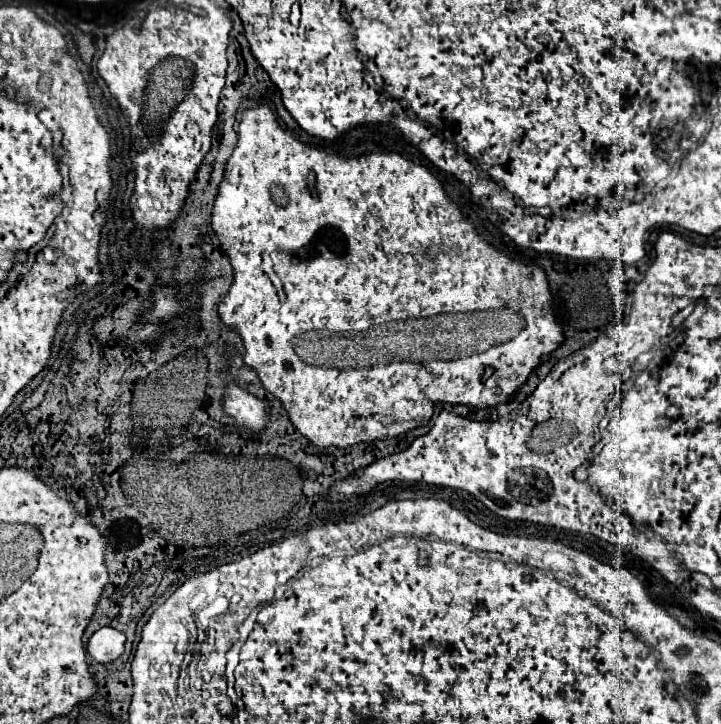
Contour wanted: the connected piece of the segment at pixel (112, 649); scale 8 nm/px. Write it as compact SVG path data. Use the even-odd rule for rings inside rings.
M103 626L101 630L97 630L91 636L91 640L87 644L87 652L97 662L109 664L123 654L123 646L125 646L125 634L111 626Z

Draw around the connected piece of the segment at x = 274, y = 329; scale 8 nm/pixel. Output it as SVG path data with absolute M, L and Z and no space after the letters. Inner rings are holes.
M265 104L243 112L237 138L237 146L225 164L223 182L219 184L211 216L211 228L233 266L233 284L227 298L219 304L219 316L223 324L239 332L245 348L243 362L257 372L263 388L281 400L291 424L317 448L347 448L359 442L397 438L413 428L429 424L437 404L495 408L509 402L541 364L541 358L551 354L565 340L563 326L557 322L553 310L553 296L545 270L535 264L513 260L487 244L483 236L477 234L473 222L463 216L461 208L445 194L441 182L425 166L405 160L399 152L385 152L379 146L373 152L355 158L325 154L289 136L279 126L273 110ZM309 172L315 172L315 196L305 182L305 174Z

